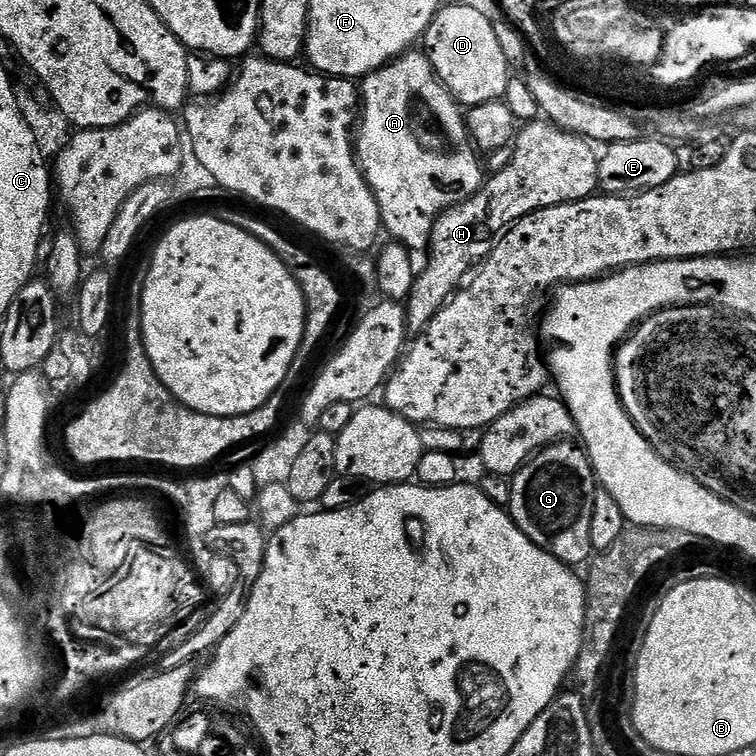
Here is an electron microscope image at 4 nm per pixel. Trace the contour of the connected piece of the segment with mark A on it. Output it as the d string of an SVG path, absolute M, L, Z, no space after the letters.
M409 50L390 64L369 76L359 85L362 107L358 131L354 136L356 158L360 161L368 185L380 207L380 222L393 241L403 244L412 254L427 253L428 240L436 219L445 208L453 208L470 199L484 185L486 171L480 165L480 154L471 142L467 119L461 105L440 80L423 51Z

